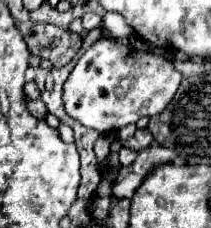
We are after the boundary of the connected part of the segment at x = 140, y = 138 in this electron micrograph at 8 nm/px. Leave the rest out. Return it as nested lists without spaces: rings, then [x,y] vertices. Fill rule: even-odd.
[[[142,128],[142,130],[136,130],[136,134],[130,138],[130,140],[126,140],[126,142],[122,142],[122,146],[128,146],[128,148],[134,148],[134,150],[142,150],[142,148],[146,148],[146,146],[150,146],[152,144],[152,134],[146,130],[146,128]]]

